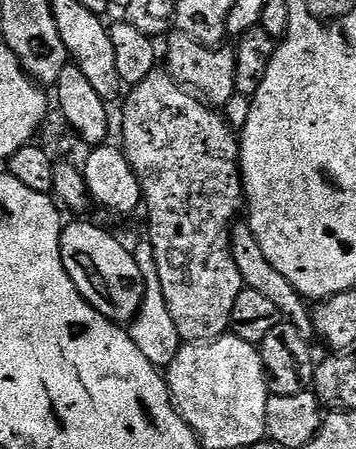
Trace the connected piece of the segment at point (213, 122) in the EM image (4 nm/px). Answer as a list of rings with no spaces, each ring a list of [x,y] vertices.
[[[156,70],[140,82],[134,85],[126,93],[127,105],[123,108],[123,141],[121,147],[126,154],[131,168],[135,172],[139,184],[143,187],[143,200],[145,212],[147,208],[147,232],[149,242],[153,246],[157,274],[161,278],[161,290],[165,294],[165,306],[169,306],[169,314],[173,317],[173,326],[177,326],[177,334],[180,341],[189,344],[206,344],[208,340],[216,340],[218,336],[228,335],[231,327],[231,315],[233,314],[233,302],[237,302],[237,294],[245,287],[241,278],[241,270],[237,270],[237,262],[233,258],[231,249],[231,229],[240,219],[245,208],[243,194],[243,172],[239,169],[239,141],[236,129],[228,123],[222,111],[216,110],[210,104],[204,102],[198,95],[192,94],[183,85],[178,84],[165,70]]]

